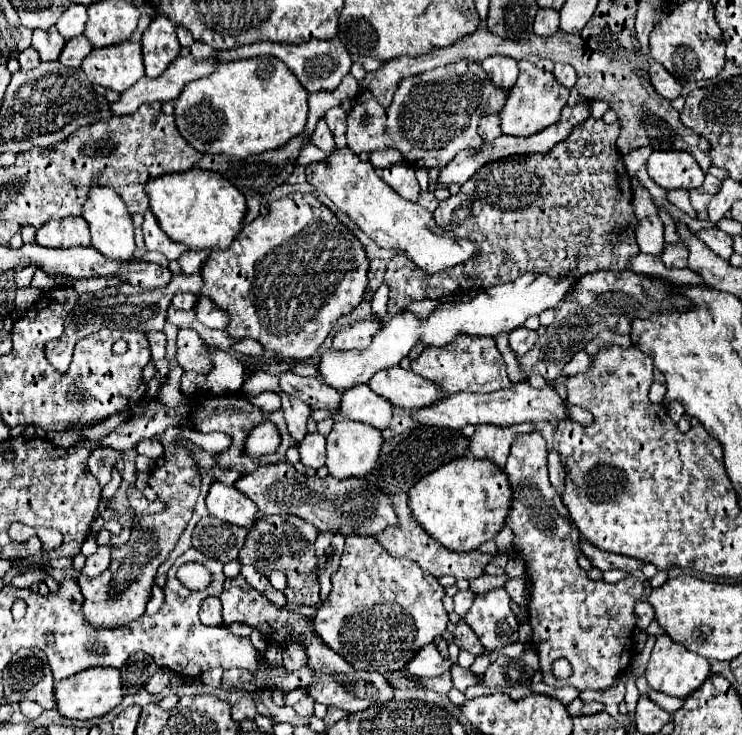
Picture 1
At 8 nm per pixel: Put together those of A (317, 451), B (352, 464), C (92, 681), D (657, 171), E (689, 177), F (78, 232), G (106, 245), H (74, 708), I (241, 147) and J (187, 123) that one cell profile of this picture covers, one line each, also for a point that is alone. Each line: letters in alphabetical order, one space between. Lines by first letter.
A
B
C H
D E
F
G
I J

